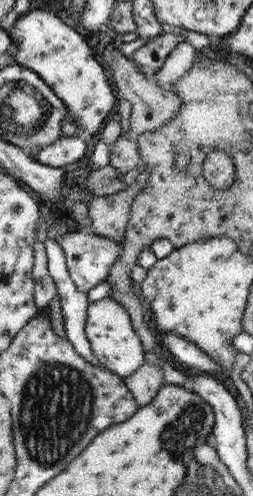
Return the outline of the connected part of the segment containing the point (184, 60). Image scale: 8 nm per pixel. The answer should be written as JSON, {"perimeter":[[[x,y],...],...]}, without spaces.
{"perimeter":[[[183,41],[175,47],[166,58],[164,65],[155,73],[159,85],[174,85],[193,66],[196,58],[196,47]]]}

